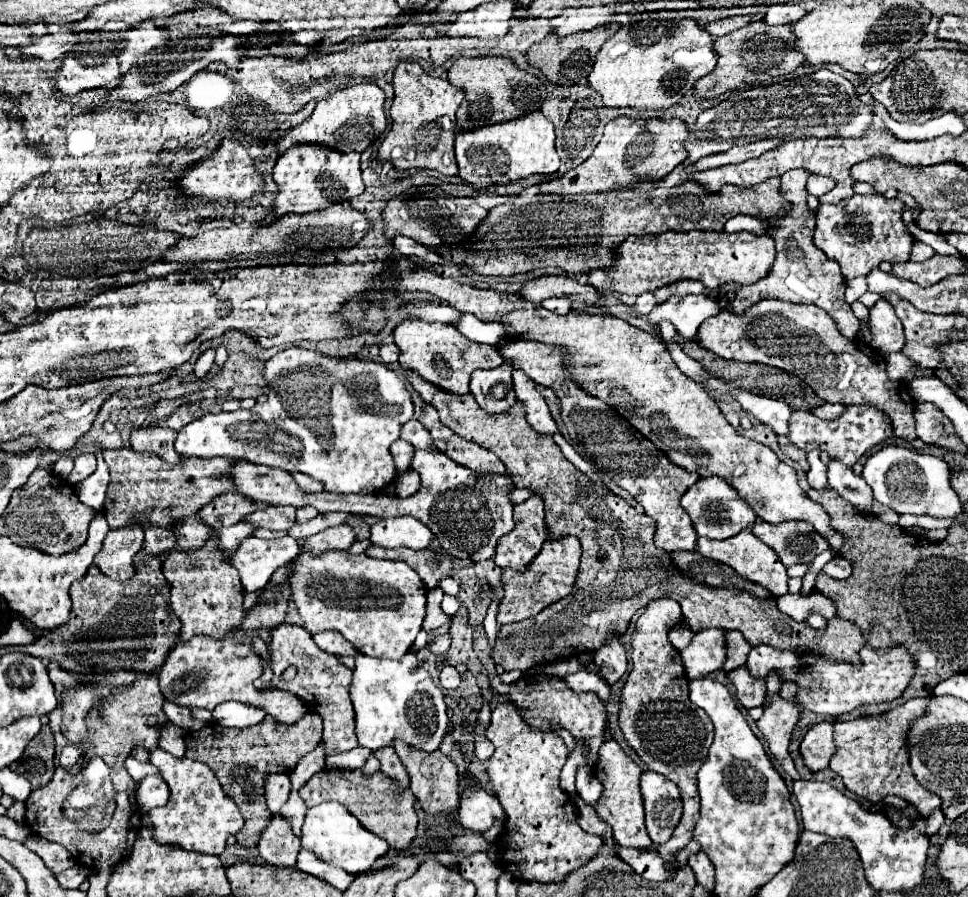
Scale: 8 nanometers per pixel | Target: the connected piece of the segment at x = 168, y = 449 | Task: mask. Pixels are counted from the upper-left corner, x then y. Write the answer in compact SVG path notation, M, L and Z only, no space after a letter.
M138 427L132 431L130 443L132 449L138 453L154 453L170 465L180 465L182 457L178 459L178 453L174 449L174 439L176 431L168 427Z

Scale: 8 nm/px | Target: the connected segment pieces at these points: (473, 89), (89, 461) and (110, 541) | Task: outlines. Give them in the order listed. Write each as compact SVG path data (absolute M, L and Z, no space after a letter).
M460 57L450 67L448 81L466 95L456 113L456 133L524 117L538 111L546 99L546 87L540 83L540 79L518 69L510 59L504 57Z
M82 453L74 457L74 471L66 477L66 483L70 485L78 485L80 481L84 481L88 475L92 475L96 471L96 457L92 453Z
M124 529L110 531L104 539L102 551L94 557L96 567L112 577L112 579L128 579L136 573L134 569L134 555L140 551L140 545L144 541L142 529Z

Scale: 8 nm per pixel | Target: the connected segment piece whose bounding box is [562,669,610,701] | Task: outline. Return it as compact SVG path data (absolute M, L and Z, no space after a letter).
M576 671L576 673L570 673L566 677L562 677L566 681L566 685L574 691L574 693L596 693L602 701L608 701L610 697L610 685L598 675L598 673L592 673L592 671Z

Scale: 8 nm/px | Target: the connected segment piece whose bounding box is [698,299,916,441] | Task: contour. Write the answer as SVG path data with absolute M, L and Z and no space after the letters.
M770 299L752 305L752 309L740 317L730 311L722 311L720 315L710 317L704 321L704 325L700 325L698 337L702 347L722 359L764 363L796 375L828 403L872 405L884 409L894 421L896 437L906 441L916 439L914 399L904 395L904 385L900 381L892 381L886 375L884 357L874 353L870 347L860 351L854 341L848 341L836 329L832 317L814 305L796 305Z

